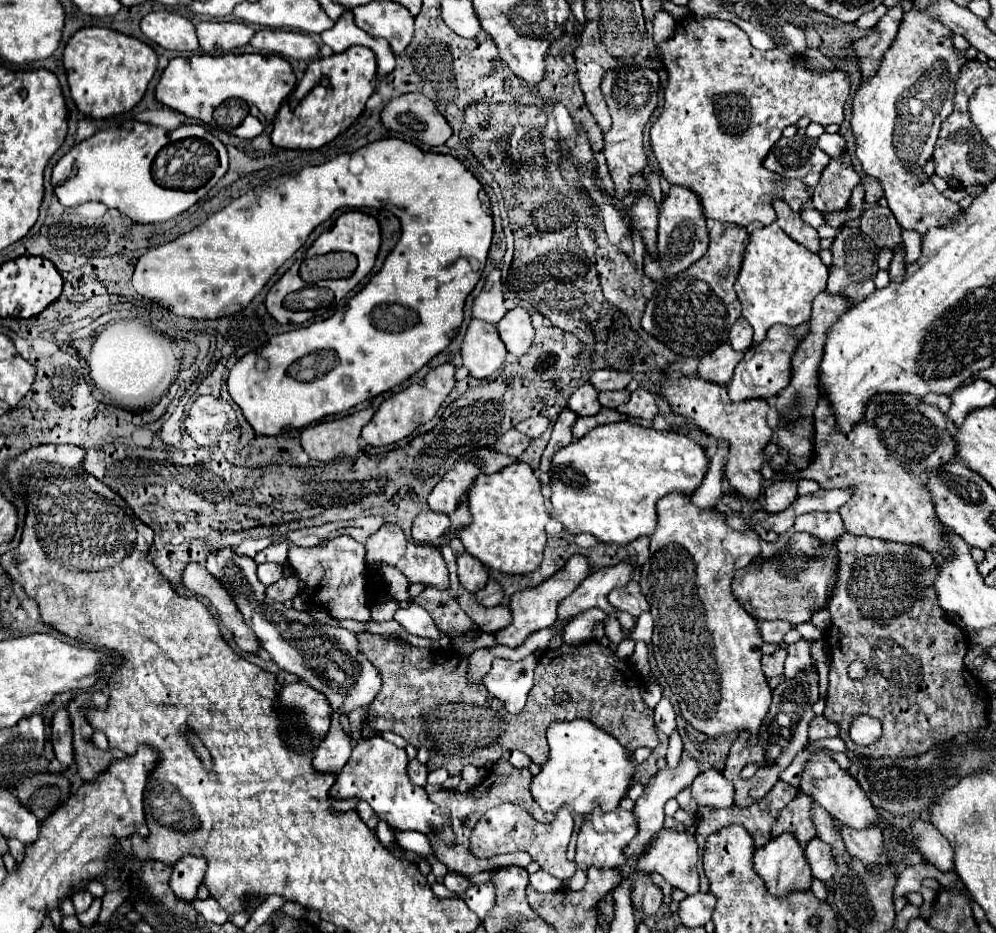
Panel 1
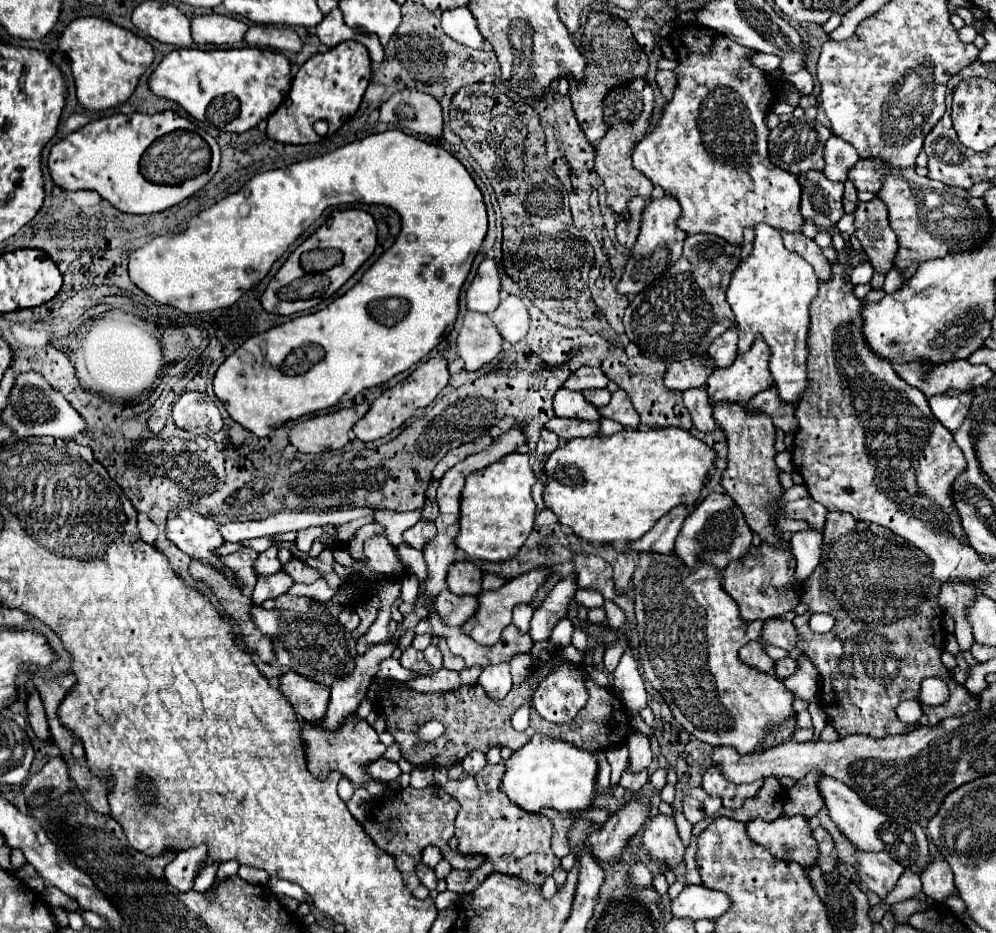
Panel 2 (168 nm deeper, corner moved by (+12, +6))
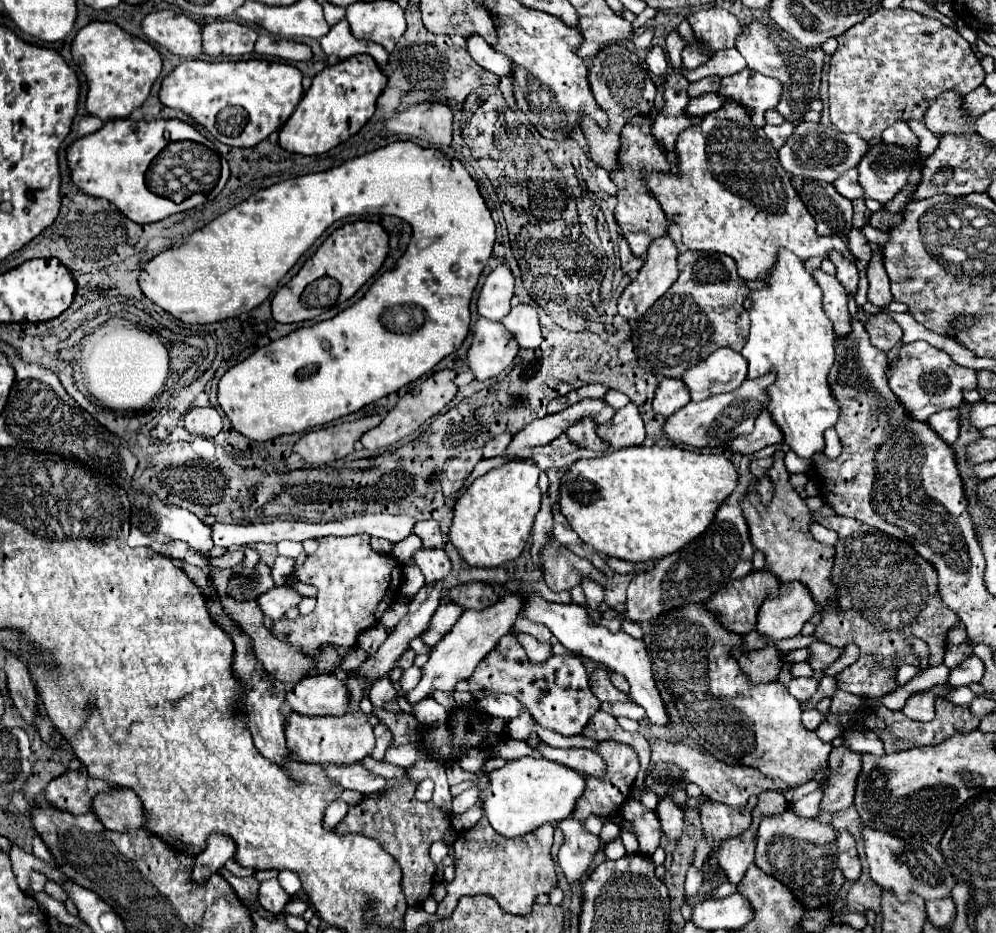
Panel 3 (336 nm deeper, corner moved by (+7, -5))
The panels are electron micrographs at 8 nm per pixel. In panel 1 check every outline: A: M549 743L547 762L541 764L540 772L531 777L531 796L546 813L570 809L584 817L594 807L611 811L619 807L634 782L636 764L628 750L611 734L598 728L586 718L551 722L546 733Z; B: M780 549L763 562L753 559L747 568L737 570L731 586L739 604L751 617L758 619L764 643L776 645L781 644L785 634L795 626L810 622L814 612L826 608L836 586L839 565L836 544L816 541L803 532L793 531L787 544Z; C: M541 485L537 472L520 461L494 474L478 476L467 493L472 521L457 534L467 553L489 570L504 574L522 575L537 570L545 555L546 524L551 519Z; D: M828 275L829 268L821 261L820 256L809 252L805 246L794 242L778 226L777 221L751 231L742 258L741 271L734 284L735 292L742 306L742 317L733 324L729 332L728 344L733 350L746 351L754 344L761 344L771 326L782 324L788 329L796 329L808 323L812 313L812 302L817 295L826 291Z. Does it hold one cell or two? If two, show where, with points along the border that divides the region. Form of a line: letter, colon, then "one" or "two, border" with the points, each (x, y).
A: one
B: two, border (758, 621), (782, 619), (789, 621), (794, 626)
C: one
D: two, border (741, 317), (753, 329), (751, 339), (754, 343)

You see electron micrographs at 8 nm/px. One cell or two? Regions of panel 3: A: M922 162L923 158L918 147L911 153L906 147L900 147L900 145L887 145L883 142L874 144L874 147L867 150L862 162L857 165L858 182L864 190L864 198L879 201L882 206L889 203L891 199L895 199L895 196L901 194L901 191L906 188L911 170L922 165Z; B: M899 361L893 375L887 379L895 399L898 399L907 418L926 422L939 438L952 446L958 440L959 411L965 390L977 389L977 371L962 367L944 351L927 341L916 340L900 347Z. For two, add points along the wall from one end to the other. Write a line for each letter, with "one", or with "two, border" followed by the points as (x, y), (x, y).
A: one
B: two, border (956, 408), (938, 410), (926, 421)

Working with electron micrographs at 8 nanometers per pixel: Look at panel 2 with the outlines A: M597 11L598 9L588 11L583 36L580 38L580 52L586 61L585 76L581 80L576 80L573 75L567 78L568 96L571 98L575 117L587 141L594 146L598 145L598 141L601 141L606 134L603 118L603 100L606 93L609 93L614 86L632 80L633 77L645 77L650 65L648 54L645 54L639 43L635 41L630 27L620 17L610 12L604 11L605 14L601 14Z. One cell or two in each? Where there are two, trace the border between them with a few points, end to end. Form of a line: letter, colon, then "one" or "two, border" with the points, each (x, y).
A: one

